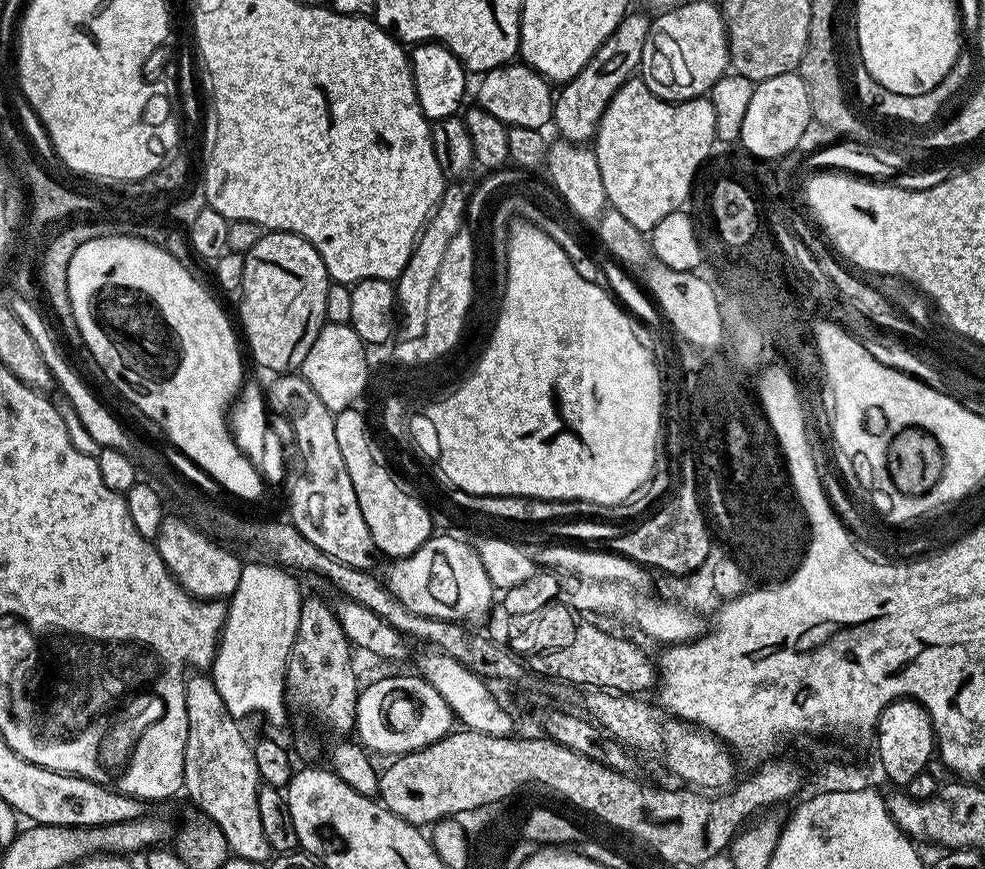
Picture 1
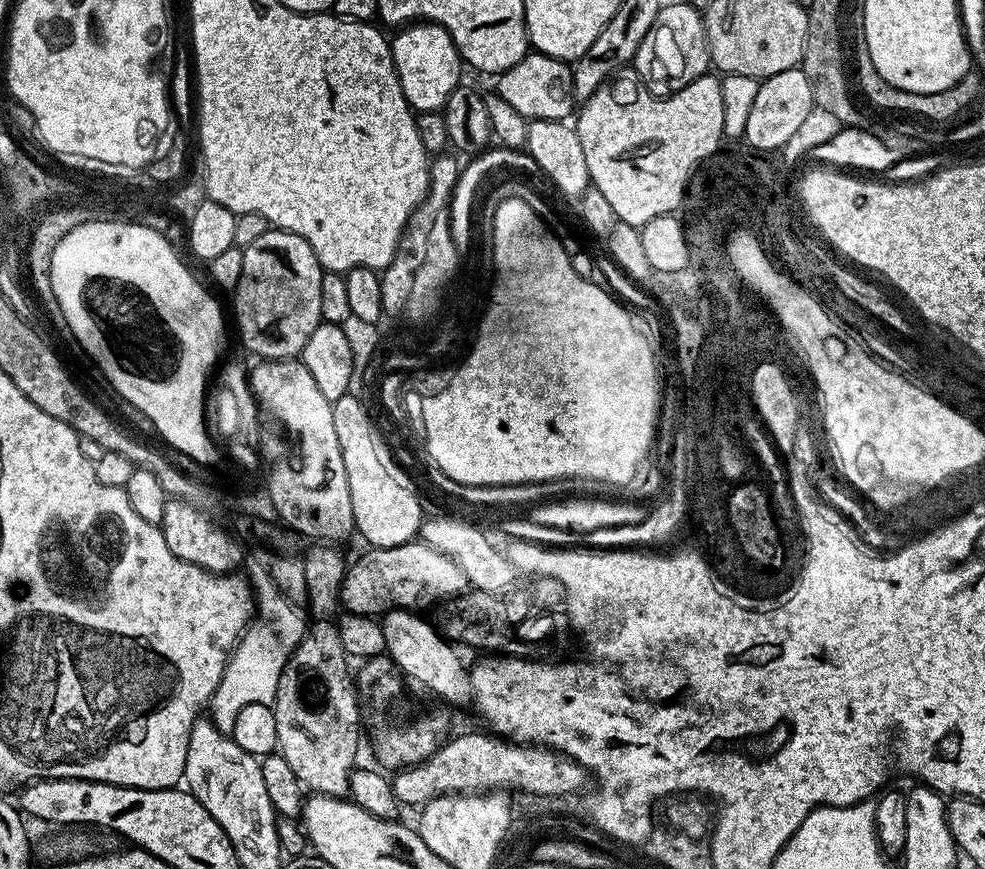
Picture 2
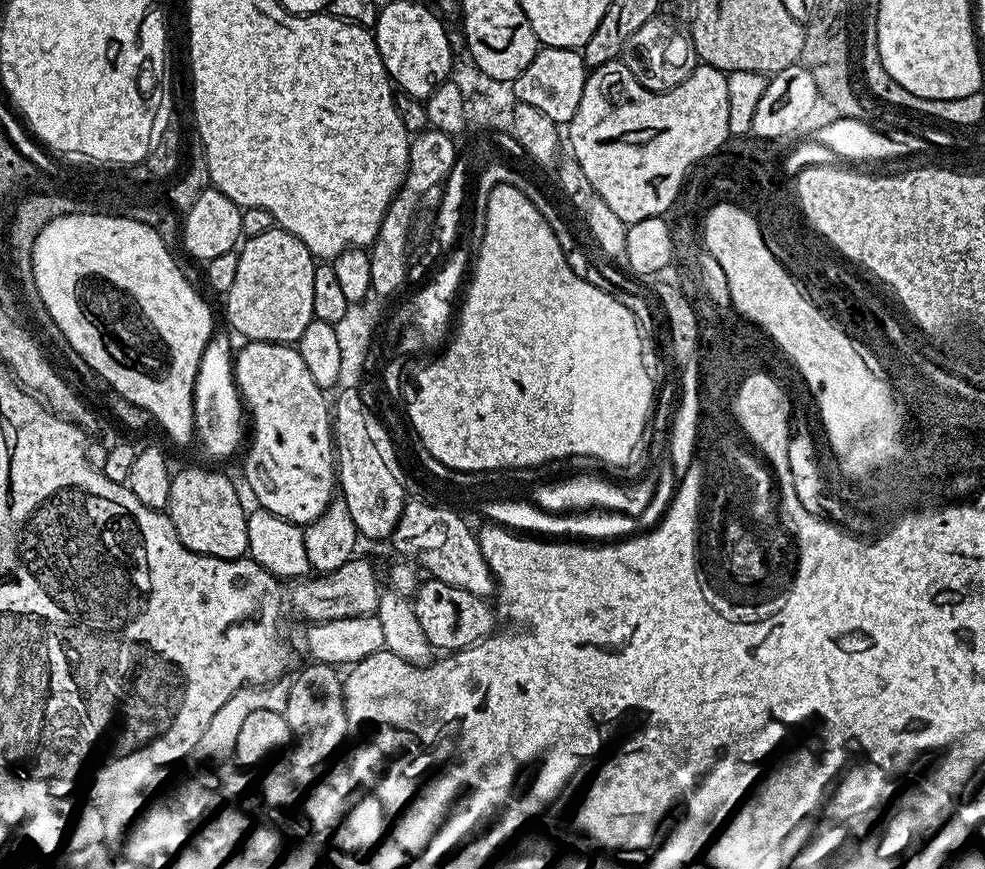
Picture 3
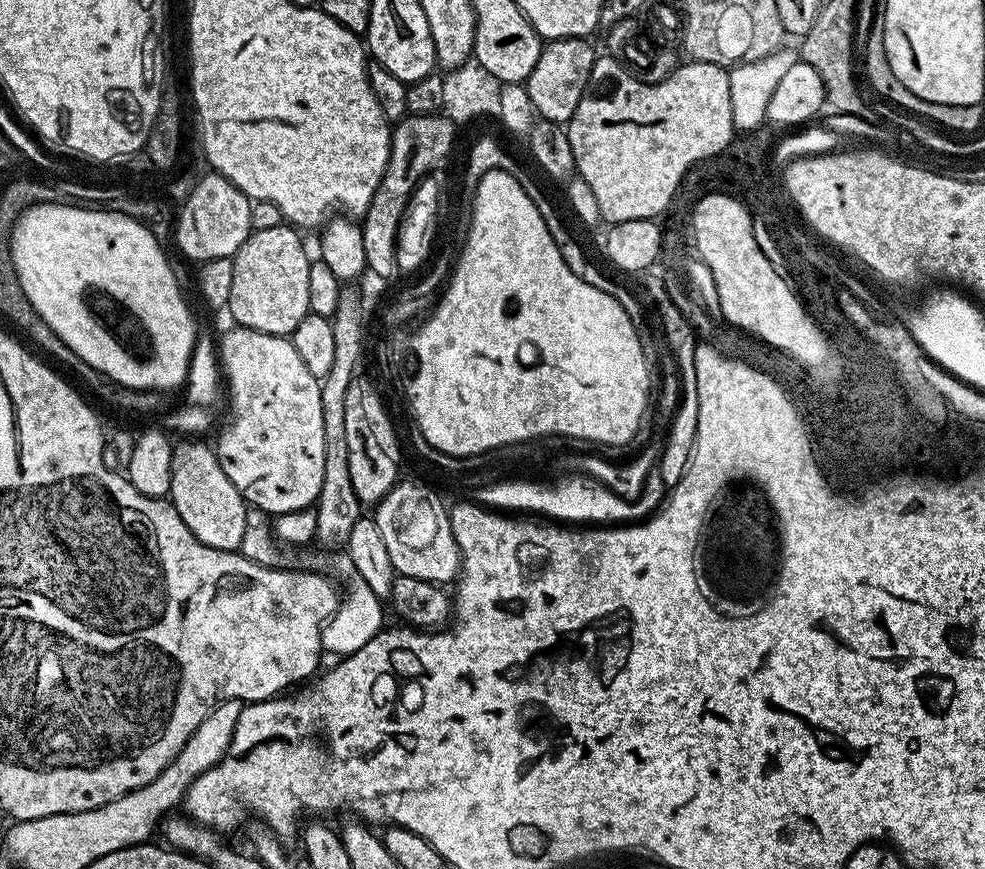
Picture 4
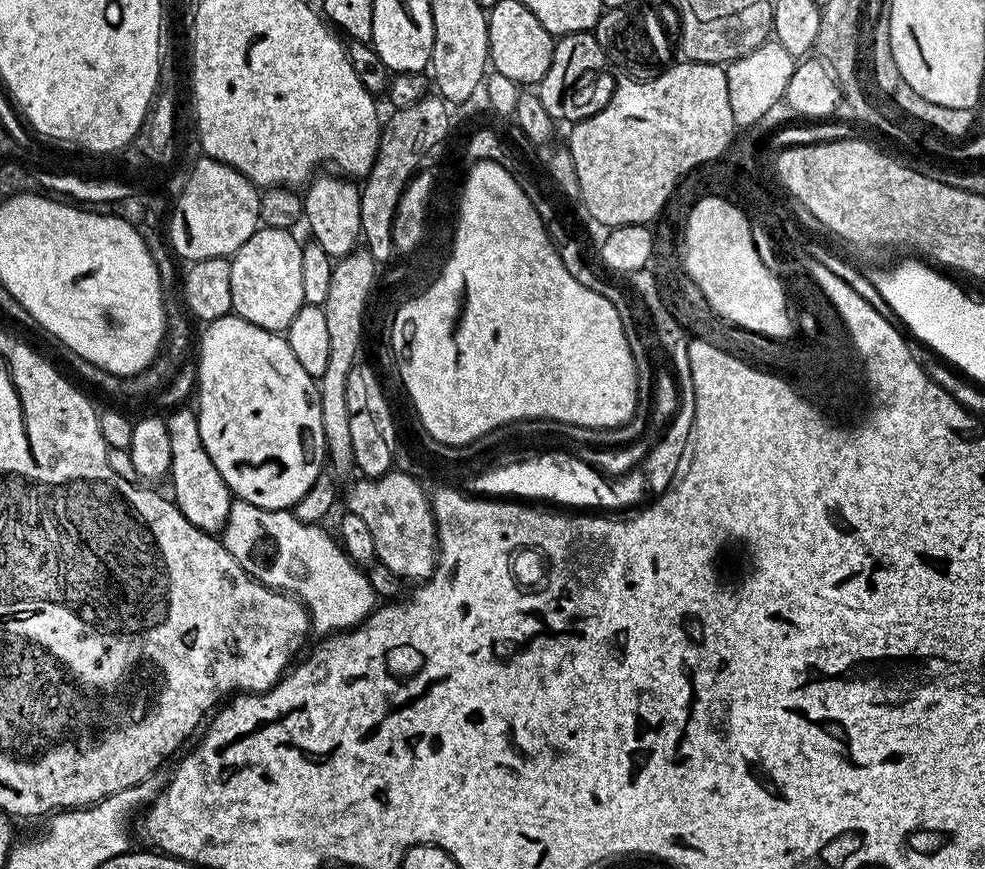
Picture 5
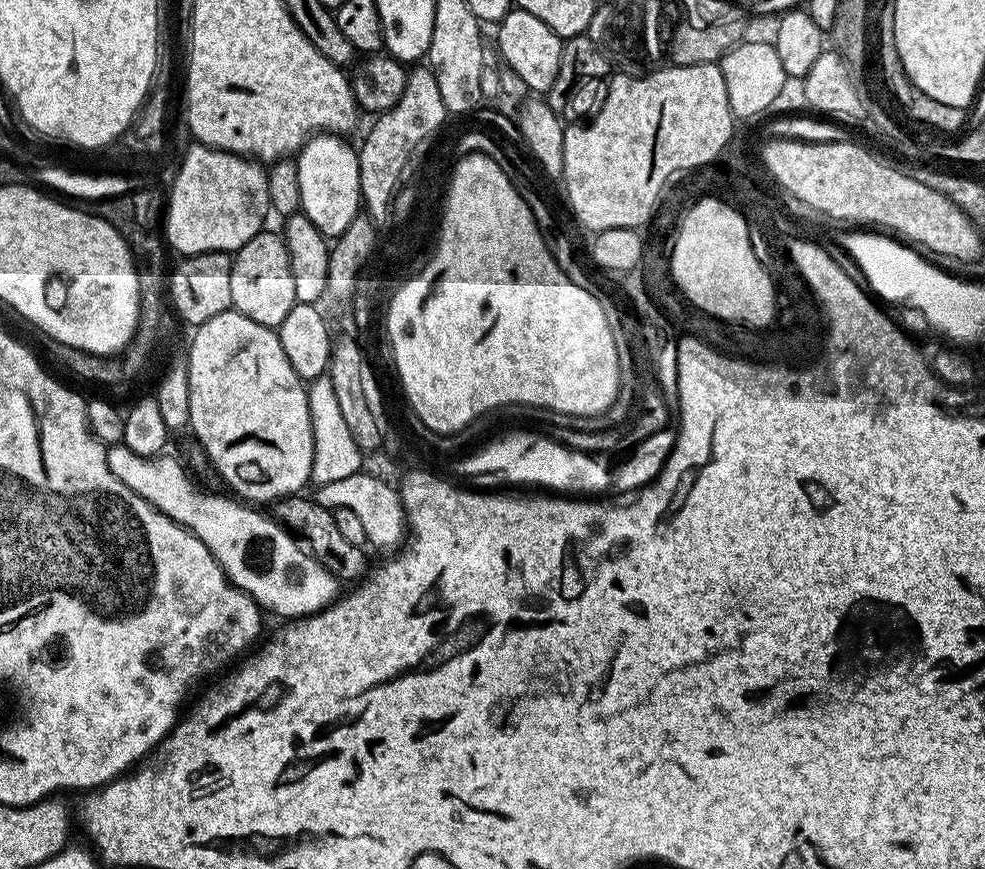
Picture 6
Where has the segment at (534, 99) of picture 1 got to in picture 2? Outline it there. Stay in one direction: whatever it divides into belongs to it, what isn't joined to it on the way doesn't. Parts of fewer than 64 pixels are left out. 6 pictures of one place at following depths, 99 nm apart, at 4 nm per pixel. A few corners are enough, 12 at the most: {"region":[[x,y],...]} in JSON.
{"region":[[532,50],[495,91],[528,122],[573,115],[572,68]]}

